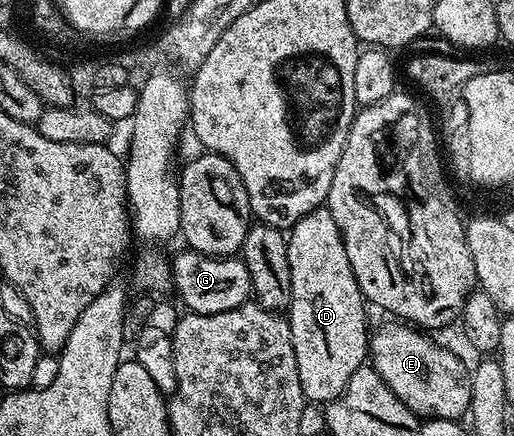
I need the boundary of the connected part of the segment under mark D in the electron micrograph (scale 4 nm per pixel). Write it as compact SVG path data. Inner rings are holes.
M328 207L316 208L311 214L299 218L293 227L288 229L287 262L291 266L291 302L287 309L287 319L291 330L291 342L295 350L295 362L299 366L299 382L303 386L306 401L324 406L334 400L351 382L351 374L359 370L367 360L369 351L370 329L365 329L365 308L367 301L361 295L347 262L347 250L335 218L331 218Z

